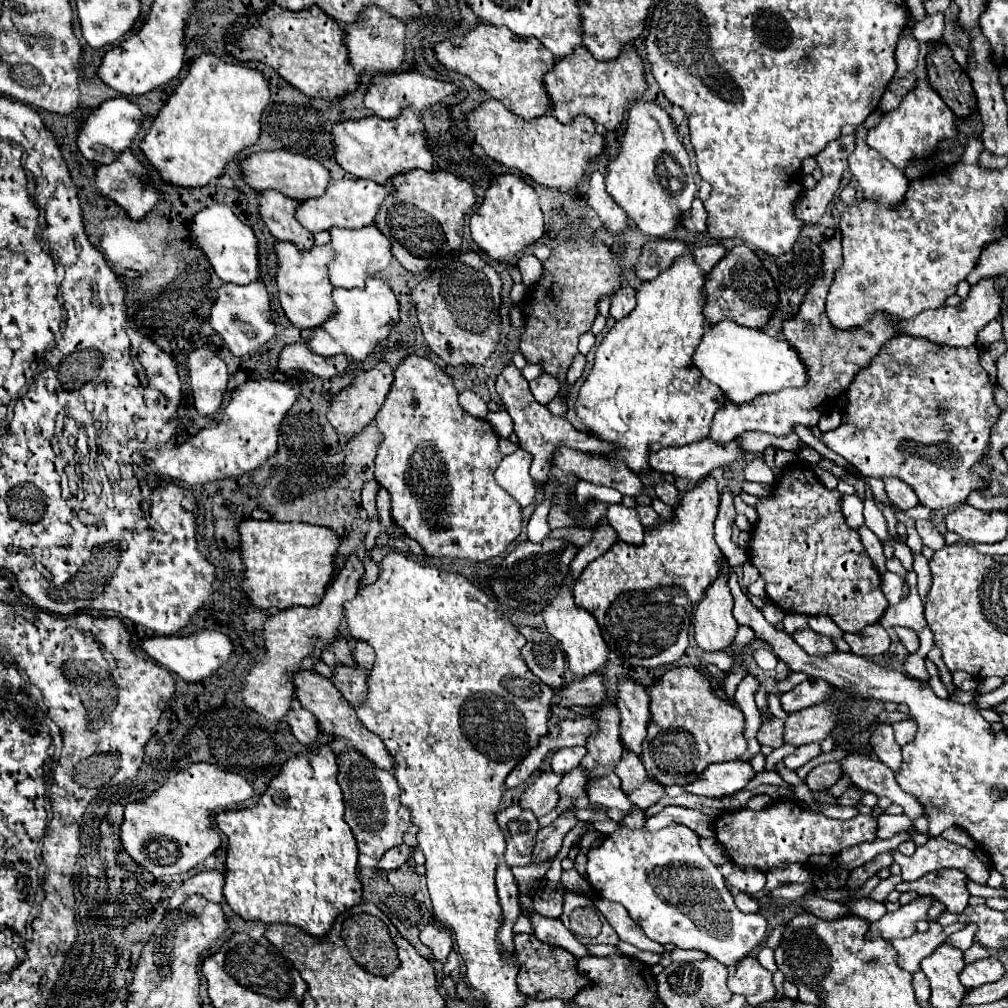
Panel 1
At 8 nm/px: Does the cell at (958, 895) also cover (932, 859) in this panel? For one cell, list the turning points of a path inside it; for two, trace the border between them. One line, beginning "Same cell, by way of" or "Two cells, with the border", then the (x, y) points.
Two cells, with the border (904, 881), (912, 882), (922, 878), (929, 872), (946, 869), (962, 870), (968, 879)

